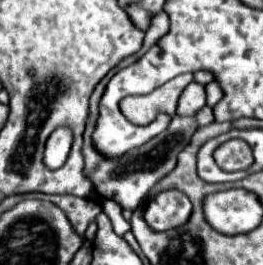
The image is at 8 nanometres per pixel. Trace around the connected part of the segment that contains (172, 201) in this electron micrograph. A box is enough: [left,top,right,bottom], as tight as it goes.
[144,191,192,231]

